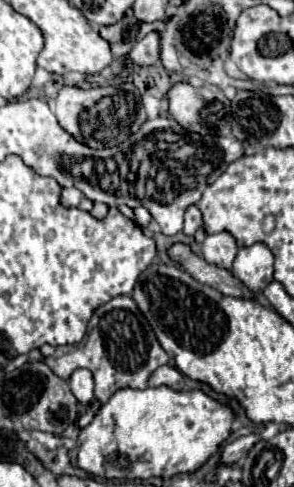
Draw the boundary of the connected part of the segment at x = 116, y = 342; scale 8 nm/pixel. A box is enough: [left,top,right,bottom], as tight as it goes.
[46,296,170,404]

